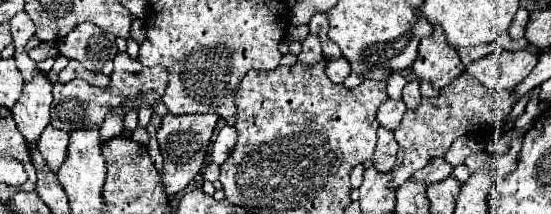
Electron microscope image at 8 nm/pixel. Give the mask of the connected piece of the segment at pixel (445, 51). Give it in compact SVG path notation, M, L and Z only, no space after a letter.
M434 27L432 35L420 41L418 57L410 67L420 81L432 83L434 89L442 89L456 79L464 67L458 59L458 53L454 47L446 43L442 27Z

